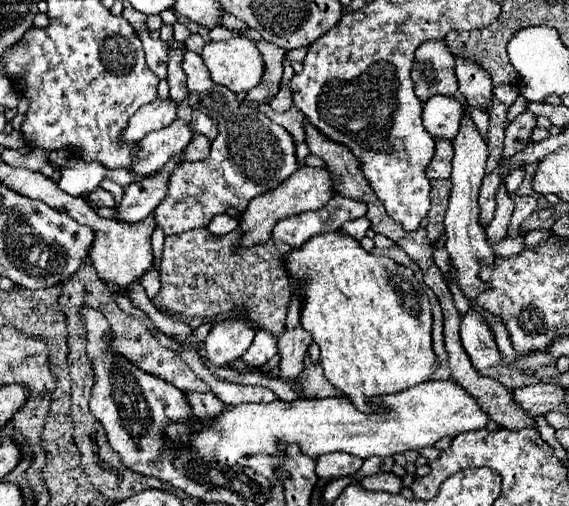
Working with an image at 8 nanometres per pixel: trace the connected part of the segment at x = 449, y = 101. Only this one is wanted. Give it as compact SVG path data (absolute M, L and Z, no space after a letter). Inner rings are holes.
M431 96L423 102L423 126L431 136L453 140L463 114L463 104L453 96Z

